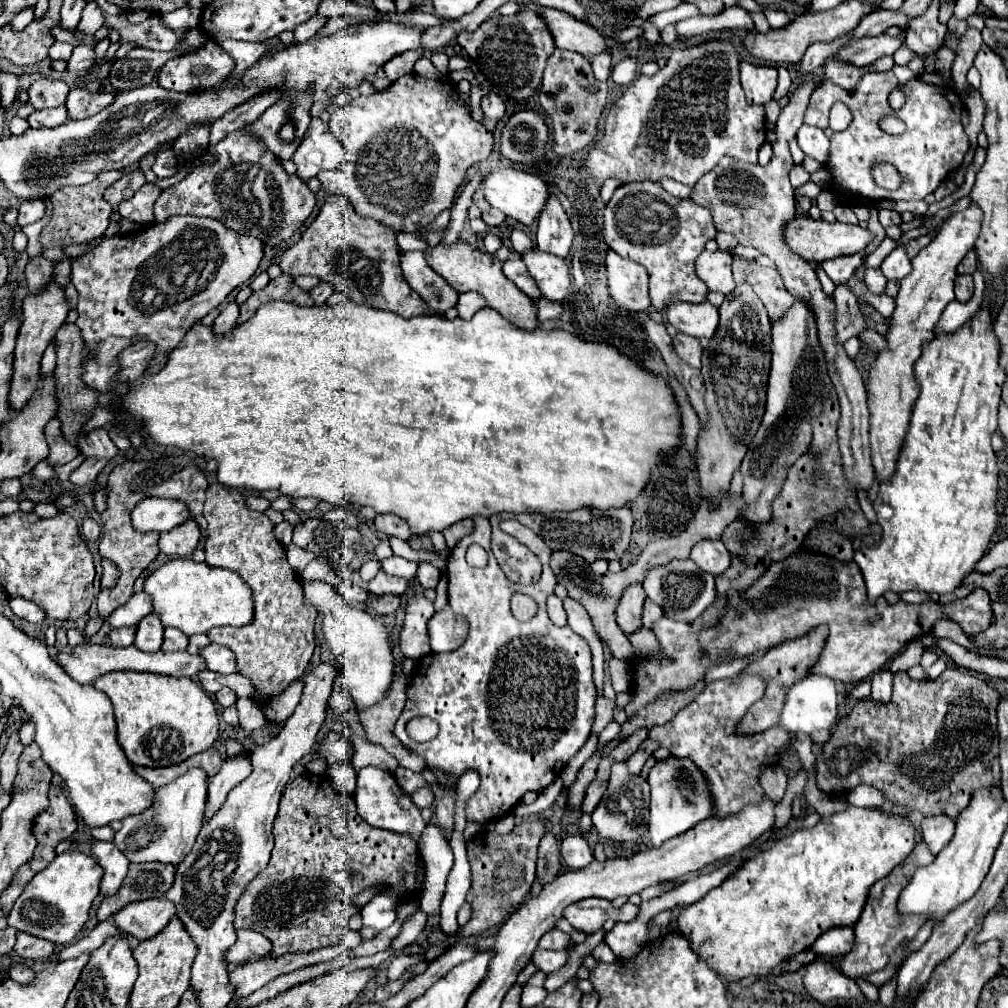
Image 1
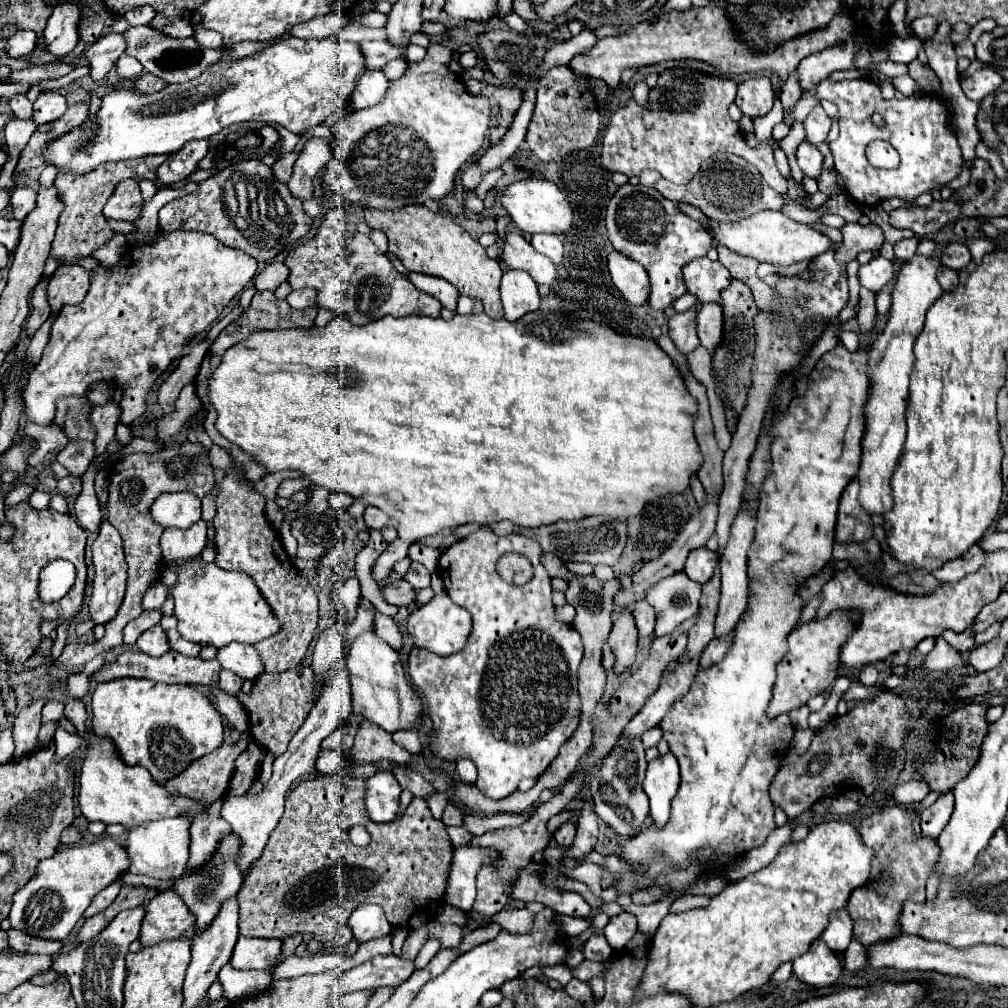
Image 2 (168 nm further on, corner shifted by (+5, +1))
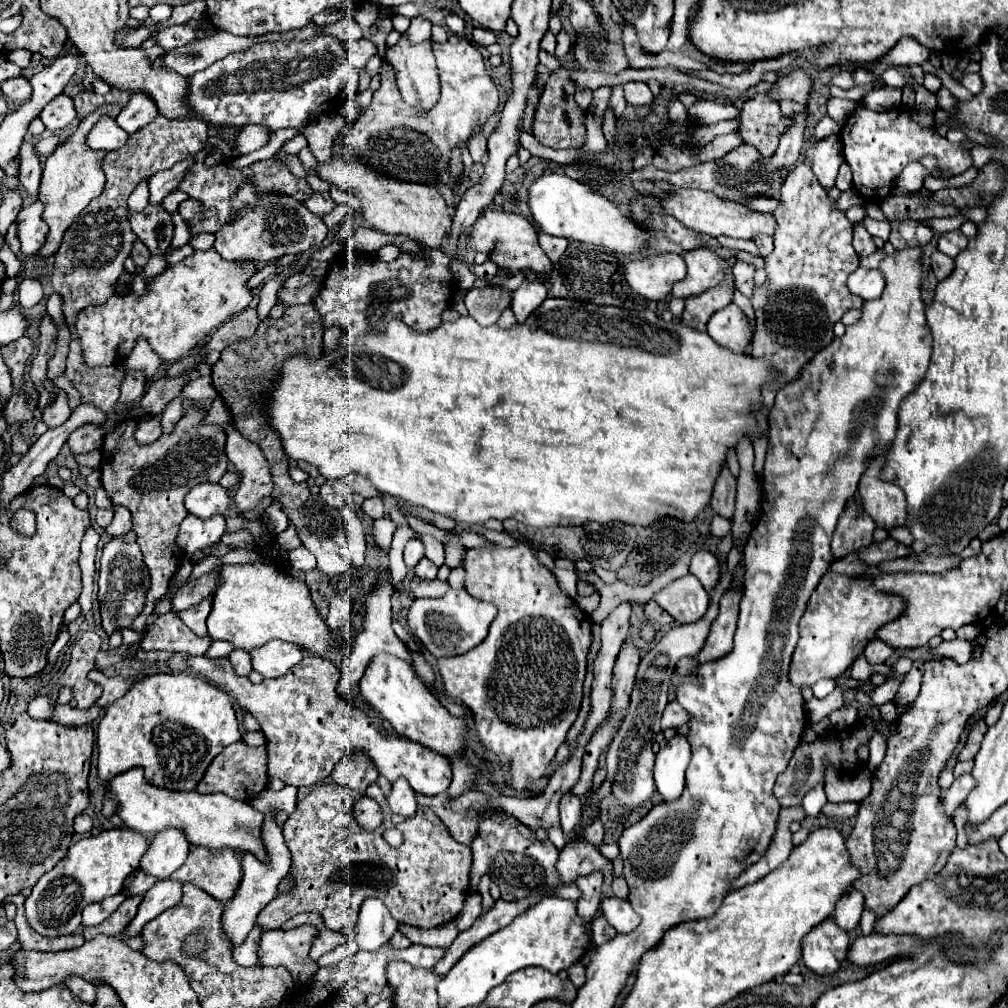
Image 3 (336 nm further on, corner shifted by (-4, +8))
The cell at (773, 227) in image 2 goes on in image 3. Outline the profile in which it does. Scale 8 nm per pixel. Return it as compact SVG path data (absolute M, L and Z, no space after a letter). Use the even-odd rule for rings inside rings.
M673 188L671 196L663 200L663 206L671 216L681 220L685 226L695 228L701 234L709 236L731 236L731 238L743 238L743 240L753 240L757 234L767 234L773 236L777 230L773 214L749 210L743 204L729 202L729 200L719 200L717 196L711 196L709 192L699 192L699 190L687 190L687 188Z

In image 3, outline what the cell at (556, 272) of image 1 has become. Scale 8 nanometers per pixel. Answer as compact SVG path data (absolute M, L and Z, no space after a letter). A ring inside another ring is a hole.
M485 210L473 226L473 236L467 240L467 248L475 248L475 250L489 254L489 258L493 262L497 262L497 266L509 268L513 272L529 268L529 270L547 274L553 270L553 262L547 258L547 254L543 252L543 248L537 240L537 230L521 214L501 212L501 210Z

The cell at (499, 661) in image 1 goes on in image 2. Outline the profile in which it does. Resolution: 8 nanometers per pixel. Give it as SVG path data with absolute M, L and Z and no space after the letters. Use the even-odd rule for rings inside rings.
M482 527L478 529L476 533L468 535L466 539L454 543L452 547L448 547L442 555L440 555L440 561L438 561L438 573L444 581L444 587L446 587L446 593L452 597L452 601L456 605L462 605L466 611L470 611L472 619L474 619L474 629L468 637L468 643L462 651L454 653L454 655L448 655L448 657L438 657L426 649L418 649L414 647L410 651L410 659L408 659L408 673L410 673L410 679L412 679L412 685L414 689L426 699L426 705L428 705L428 711L430 711L430 717L432 717L432 723L436 727L436 737L432 739L430 743L430 749L436 757L442 757L442 759L456 759L458 755L468 755L476 767L478 767L478 789L490 797L490 799L504 799L506 795L514 793L518 789L518 783L520 779L524 777L540 777L542 771L546 771L546 767L552 763L552 759L558 755L558 749L560 745L576 731L578 727L578 721L580 721L580 697L578 697L578 665L582 661L582 655L584 655L584 647L582 647L582 639L578 635L578 631L572 627L572 625L566 625L566 623L560 623L554 615L554 605L552 605L552 587L550 587L550 577L546 573L546 569L542 567L540 563L540 555L542 555L542 549L540 545L530 539L530 537L524 537L524 535L506 535L506 537L498 537L492 533L490 527ZM506 553L518 553L518 555L524 555L532 567L534 567L534 575L532 579L526 583L526 585L512 585L512 583L506 583L504 579L500 579L500 575L496 573L496 563L502 555Z

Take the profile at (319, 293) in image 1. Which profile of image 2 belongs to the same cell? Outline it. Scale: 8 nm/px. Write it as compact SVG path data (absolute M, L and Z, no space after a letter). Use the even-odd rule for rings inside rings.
M300 289L300 291L292 291L286 297L288 305L294 309L306 309L312 307L316 303L316 291L314 289Z

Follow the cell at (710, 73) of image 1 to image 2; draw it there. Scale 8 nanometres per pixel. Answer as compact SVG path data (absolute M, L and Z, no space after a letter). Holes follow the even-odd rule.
M686 69L662 71L658 77L658 87L650 91L650 97L648 97L650 109L644 109L634 99L630 99L626 107L618 109L612 115L610 125L602 139L602 167L608 171L624 173L628 177L638 177L642 169L656 169L662 173L664 179L672 183L688 183L698 173L702 161L710 159L716 153L734 153L746 159L748 163L756 165L758 171L764 175L764 181L772 189L776 189L780 195L786 195L788 183L786 183L786 177L776 169L772 151L770 149L750 149L744 135L740 133L738 123L730 119L728 107L730 103L734 103L734 97L736 97L736 85L728 79L716 79L716 77L708 77L704 73L686 71Z

